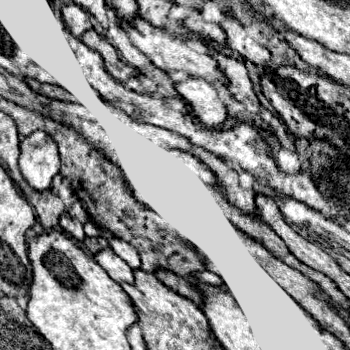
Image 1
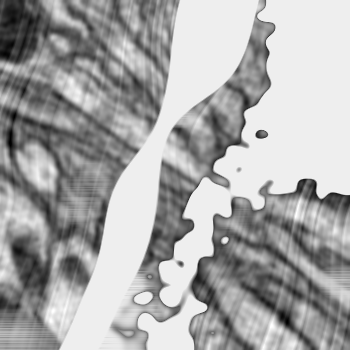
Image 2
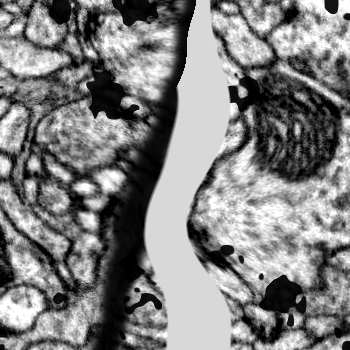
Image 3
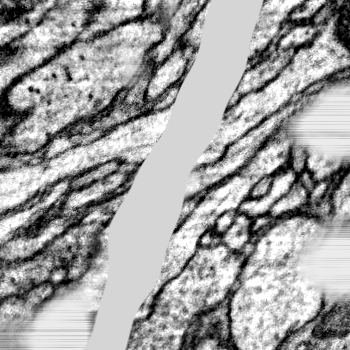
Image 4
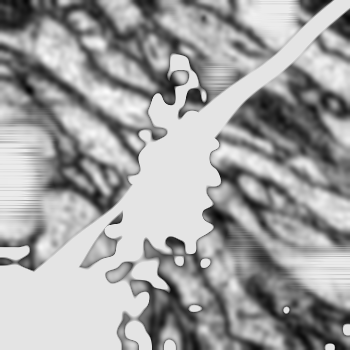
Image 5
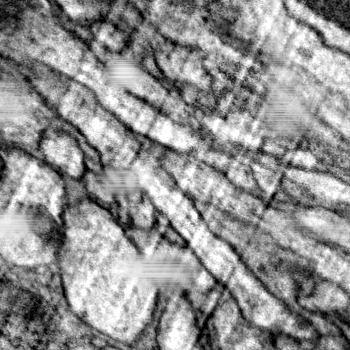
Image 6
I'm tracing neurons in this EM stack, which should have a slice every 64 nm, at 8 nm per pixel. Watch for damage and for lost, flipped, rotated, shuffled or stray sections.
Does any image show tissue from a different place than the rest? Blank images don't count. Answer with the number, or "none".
3

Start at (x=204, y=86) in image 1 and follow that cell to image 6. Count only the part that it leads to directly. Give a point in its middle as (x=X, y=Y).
(x=181, y=65)

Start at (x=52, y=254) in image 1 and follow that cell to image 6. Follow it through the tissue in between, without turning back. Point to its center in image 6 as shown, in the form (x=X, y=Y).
(x=107, y=284)

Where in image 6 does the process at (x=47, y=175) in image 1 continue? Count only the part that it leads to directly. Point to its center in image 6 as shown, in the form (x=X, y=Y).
(x=62, y=151)

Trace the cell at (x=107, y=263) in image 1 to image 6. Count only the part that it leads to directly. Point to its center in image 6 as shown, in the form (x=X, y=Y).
(x=142, y=213)

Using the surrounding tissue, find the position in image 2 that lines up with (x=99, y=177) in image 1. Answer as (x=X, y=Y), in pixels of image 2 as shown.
(x=106, y=182)

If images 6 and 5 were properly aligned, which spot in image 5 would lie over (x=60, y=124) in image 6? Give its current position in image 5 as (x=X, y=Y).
(x=33, y=110)

